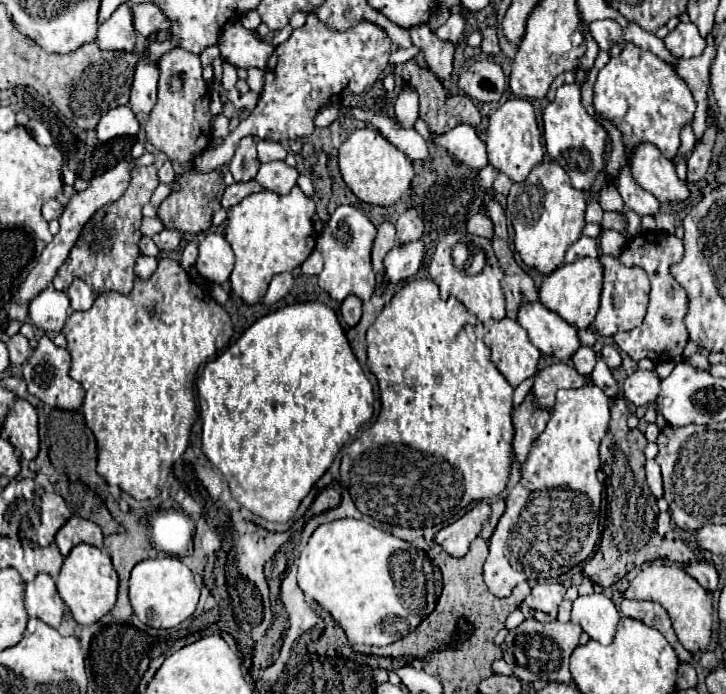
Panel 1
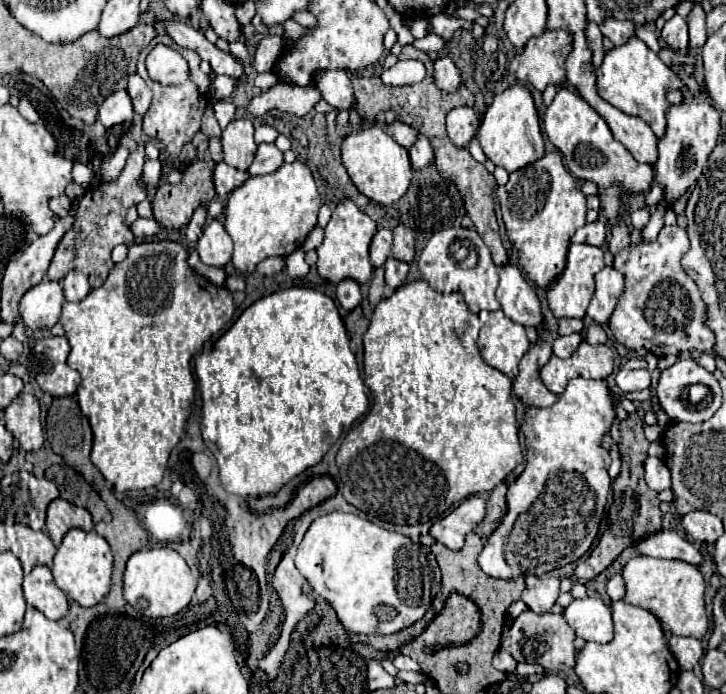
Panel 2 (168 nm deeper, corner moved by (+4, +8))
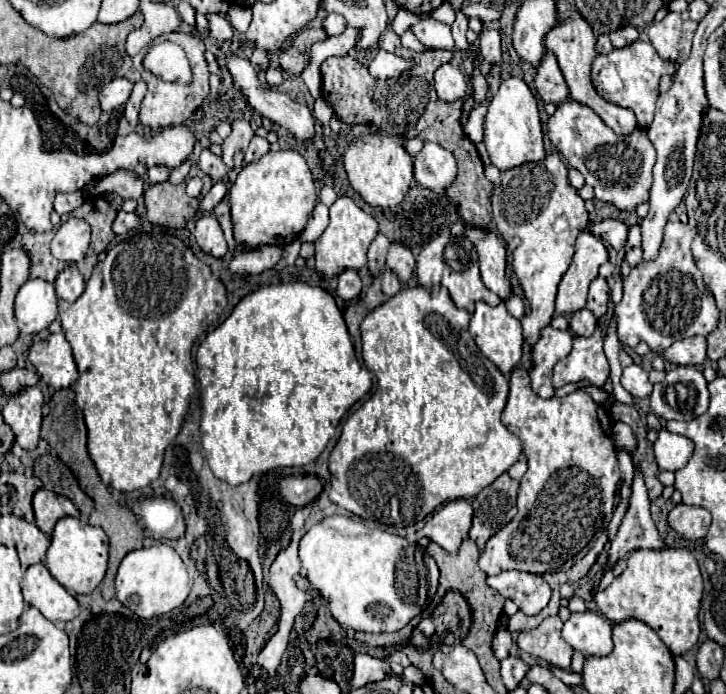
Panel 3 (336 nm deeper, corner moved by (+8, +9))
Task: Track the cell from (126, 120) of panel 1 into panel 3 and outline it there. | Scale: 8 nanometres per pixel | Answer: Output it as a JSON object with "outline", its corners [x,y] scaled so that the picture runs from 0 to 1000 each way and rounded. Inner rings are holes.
{"outline":[[[165,111],[165,114],[154,114],[149,122],[143,122],[143,128],[138,131],[138,151],[140,160],[154,160],[163,157],[165,151],[171,151],[182,134],[185,120]]]}

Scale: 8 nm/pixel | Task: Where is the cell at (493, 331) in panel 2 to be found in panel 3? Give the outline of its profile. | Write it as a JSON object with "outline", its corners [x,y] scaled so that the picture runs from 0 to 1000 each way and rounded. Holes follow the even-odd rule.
{"outline":[[[658,434],[656,448],[650,454],[650,463],[647,463],[647,483],[653,486],[658,503],[700,543],[702,535],[713,526],[713,520],[719,514],[722,486],[719,486],[716,463],[697,448],[694,437],[689,437],[686,442],[675,442],[667,434]]]}

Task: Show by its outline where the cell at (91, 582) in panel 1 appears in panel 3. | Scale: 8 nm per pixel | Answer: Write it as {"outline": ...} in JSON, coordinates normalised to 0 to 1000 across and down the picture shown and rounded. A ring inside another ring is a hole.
{"outline":[[[85,745],[77,754],[61,814],[66,817],[72,831],[91,846],[91,852],[102,857],[129,852],[146,829],[146,811],[149,811],[149,774],[138,759],[116,754],[107,745]]]}

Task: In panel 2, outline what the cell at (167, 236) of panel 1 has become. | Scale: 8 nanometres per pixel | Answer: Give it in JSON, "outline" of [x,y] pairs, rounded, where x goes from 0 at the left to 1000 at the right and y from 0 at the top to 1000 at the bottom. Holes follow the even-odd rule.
{"outline":[[[190,314],[185,323],[182,323],[182,337],[187,343],[209,343],[215,337],[220,337],[223,329],[215,317],[198,317],[198,314]]]}

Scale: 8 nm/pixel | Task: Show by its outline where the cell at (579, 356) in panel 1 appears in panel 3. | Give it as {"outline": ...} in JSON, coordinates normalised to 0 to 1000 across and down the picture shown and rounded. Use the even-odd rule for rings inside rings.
{"outline":[[[752,468],[744,477],[741,491],[733,500],[733,532],[730,532],[730,546],[733,546],[733,561],[738,569],[747,575],[763,572],[763,558],[760,558],[760,532],[766,520],[777,517],[788,503],[788,480],[785,477],[769,477]]]}

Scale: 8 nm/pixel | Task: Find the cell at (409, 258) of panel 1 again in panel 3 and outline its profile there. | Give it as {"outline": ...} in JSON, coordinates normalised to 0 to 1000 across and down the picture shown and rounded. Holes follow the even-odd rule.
{"outline":[[[532,388],[529,396],[526,396],[526,419],[529,419],[529,425],[532,428],[543,428],[551,416],[554,416],[554,411],[551,411],[548,399],[540,390]]]}

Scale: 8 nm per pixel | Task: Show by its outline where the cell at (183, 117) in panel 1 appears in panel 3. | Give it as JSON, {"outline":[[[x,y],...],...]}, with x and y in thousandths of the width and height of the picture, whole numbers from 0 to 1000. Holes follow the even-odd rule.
{"outline":[[[240,45],[240,48],[231,48],[231,50],[220,50],[215,53],[209,62],[220,62],[220,59],[240,59],[245,62],[253,73],[256,73],[256,82],[264,94],[264,102],[267,102],[267,120],[264,122],[245,122],[245,120],[229,120],[226,114],[209,108],[204,99],[198,99],[196,94],[196,85],[201,79],[204,71],[193,73],[187,82],[185,82],[185,97],[196,105],[196,114],[201,114],[204,120],[204,134],[196,146],[196,154],[193,154],[193,177],[198,183],[207,183],[207,186],[223,186],[223,183],[231,183],[231,180],[248,180],[253,177],[273,154],[275,148],[287,140],[289,134],[289,122],[287,122],[287,97],[284,97],[284,85],[281,85],[281,62],[275,53],[270,50],[259,50],[259,48],[251,48],[251,45]]]}

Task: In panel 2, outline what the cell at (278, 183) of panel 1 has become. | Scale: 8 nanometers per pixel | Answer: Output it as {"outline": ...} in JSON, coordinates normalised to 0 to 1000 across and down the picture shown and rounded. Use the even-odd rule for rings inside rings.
{"outline":[[[358,207],[342,248],[344,254],[364,254],[380,248],[388,236],[391,236],[391,225],[377,207]]]}

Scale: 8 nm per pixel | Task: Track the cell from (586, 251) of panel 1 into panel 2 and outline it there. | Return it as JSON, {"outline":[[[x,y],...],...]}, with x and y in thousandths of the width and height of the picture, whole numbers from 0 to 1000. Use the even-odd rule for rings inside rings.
{"outline":[[[821,317],[815,323],[802,326],[799,331],[793,331],[793,337],[788,340],[791,352],[813,352],[813,354],[829,354],[835,346],[835,323],[829,317]]]}

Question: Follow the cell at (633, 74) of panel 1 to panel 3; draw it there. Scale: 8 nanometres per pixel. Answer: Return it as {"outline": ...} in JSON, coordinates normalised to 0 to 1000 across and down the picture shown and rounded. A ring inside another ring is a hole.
{"outline":[[[876,59],[860,71],[846,71],[835,79],[821,79],[815,88],[815,120],[835,146],[871,157],[882,183],[893,183],[901,169],[906,143],[906,120],[915,105],[928,105],[928,94],[915,88],[893,59]]]}

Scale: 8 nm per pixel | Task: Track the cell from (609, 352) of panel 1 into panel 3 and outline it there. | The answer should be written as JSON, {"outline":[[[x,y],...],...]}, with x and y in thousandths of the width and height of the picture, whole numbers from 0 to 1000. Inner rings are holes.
{"outline":[[[799,445],[799,448],[788,451],[788,457],[785,457],[785,477],[791,483],[810,486],[810,483],[818,480],[821,468],[824,468],[824,463],[821,463],[821,457],[810,445]]]}

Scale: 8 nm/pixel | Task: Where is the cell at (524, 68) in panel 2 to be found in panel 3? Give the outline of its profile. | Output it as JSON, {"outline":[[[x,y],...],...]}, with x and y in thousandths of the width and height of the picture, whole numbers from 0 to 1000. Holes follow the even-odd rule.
{"outline":[[[758,73],[747,85],[747,91],[741,94],[736,122],[738,122],[741,137],[749,143],[749,148],[769,151],[769,148],[774,148],[774,146],[780,146],[785,140],[782,122],[780,122],[777,111],[774,111],[774,102],[769,97],[769,88]]]}

